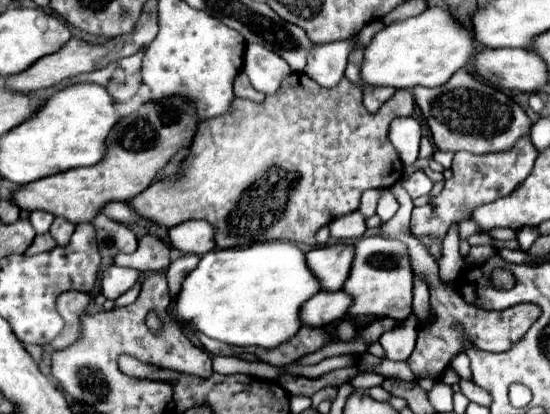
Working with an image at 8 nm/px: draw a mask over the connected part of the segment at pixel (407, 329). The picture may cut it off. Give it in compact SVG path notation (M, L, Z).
M408 316L408 320L402 326L398 326L396 330L384 332L380 336L380 344L386 350L386 358L396 360L396 362L408 360L414 350L414 344L416 344L416 334L418 334L418 330L416 330L414 316Z

